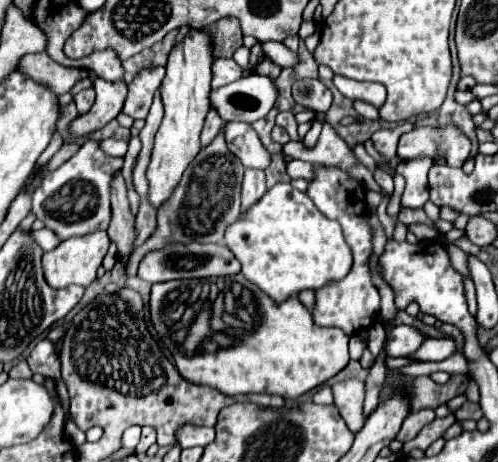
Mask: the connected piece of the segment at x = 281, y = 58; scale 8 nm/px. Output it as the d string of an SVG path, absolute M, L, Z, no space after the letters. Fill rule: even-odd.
M267 42L267 44L261 44L261 46L263 46L265 56L273 64L277 64L279 68L289 68L289 66L297 64L297 54L291 52L283 42Z

